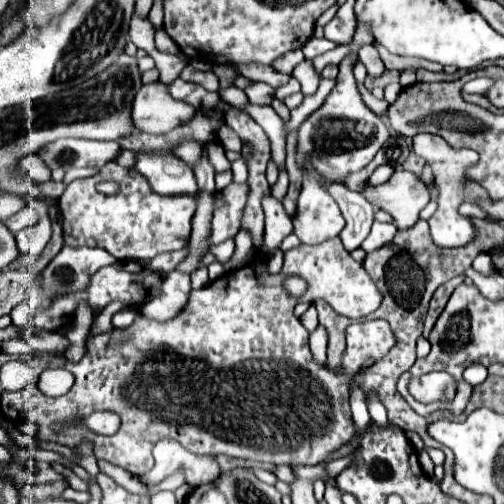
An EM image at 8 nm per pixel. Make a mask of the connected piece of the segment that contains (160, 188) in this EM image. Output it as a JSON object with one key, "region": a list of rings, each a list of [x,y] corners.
{"region":[[[135,152],[135,158],[135,170],[147,178],[149,186],[157,190],[157,194],[191,194],[193,200],[199,196],[199,186],[191,166],[187,166],[175,154]]]}

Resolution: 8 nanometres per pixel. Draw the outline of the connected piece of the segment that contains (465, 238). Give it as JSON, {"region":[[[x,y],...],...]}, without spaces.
{"region":[[[417,134],[413,138],[413,152],[427,160],[427,164],[433,170],[433,186],[439,192],[437,198],[437,210],[429,218],[429,230],[431,238],[439,248],[459,248],[465,246],[467,242],[475,240],[475,226],[471,218],[465,218],[459,214],[459,206],[463,204],[465,198],[465,184],[469,182],[467,170],[473,166],[475,160],[479,160],[479,154],[475,150],[467,148],[453,148],[449,146],[443,138],[433,136],[433,134]]]}

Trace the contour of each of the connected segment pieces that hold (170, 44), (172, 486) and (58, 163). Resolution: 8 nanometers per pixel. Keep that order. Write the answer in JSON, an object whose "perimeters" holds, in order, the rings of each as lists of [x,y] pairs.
{"perimeters":[[[[157,30],[155,32],[155,45],[161,52],[176,55],[180,52],[180,48],[173,42],[165,30]]],[[[177,472],[174,475],[162,481],[161,483],[159,483],[158,485],[151,487],[149,489],[150,496],[162,490],[176,490],[179,486],[181,486],[184,483],[185,477],[183,472]]],[[[65,138],[43,146],[39,158],[51,168],[103,168],[107,162],[115,160],[119,154],[117,142],[95,142]]]]}

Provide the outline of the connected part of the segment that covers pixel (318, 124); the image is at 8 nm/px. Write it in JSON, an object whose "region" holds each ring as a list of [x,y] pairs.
{"region":[[[355,53],[343,58],[339,64],[335,88],[325,98],[323,106],[317,108],[297,130],[297,166],[303,170],[303,164],[307,160],[317,158],[315,170],[327,182],[345,184],[345,178],[351,172],[363,170],[373,160],[377,150],[389,140],[387,124],[363,104],[355,86],[353,68],[357,58]]]}

